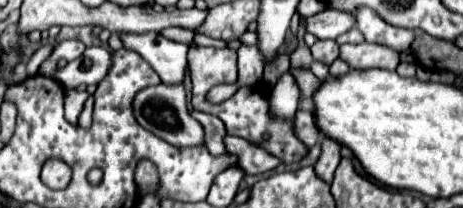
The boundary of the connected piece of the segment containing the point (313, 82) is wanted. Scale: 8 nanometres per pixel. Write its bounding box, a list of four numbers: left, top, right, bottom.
[291,70,319,102]

